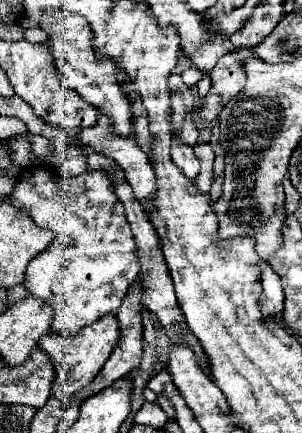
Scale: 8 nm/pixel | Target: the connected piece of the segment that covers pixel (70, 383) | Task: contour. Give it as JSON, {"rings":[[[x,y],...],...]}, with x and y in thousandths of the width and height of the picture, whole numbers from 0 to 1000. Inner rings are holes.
{"rings":[[[341,727],[341,737],[321,737],[308,751],[275,755],[255,774],[215,778],[215,774],[169,764],[169,769],[136,778],[129,797],[189,838],[189,875],[182,875],[189,889],[175,889],[175,908],[189,912],[189,921],[222,926],[248,903],[288,894],[315,875],[315,866],[334,857],[334,848],[361,829],[368,811],[381,806],[387,788],[394,788],[394,769],[401,769],[401,760],[394,760],[387,732],[381,727]]]}

